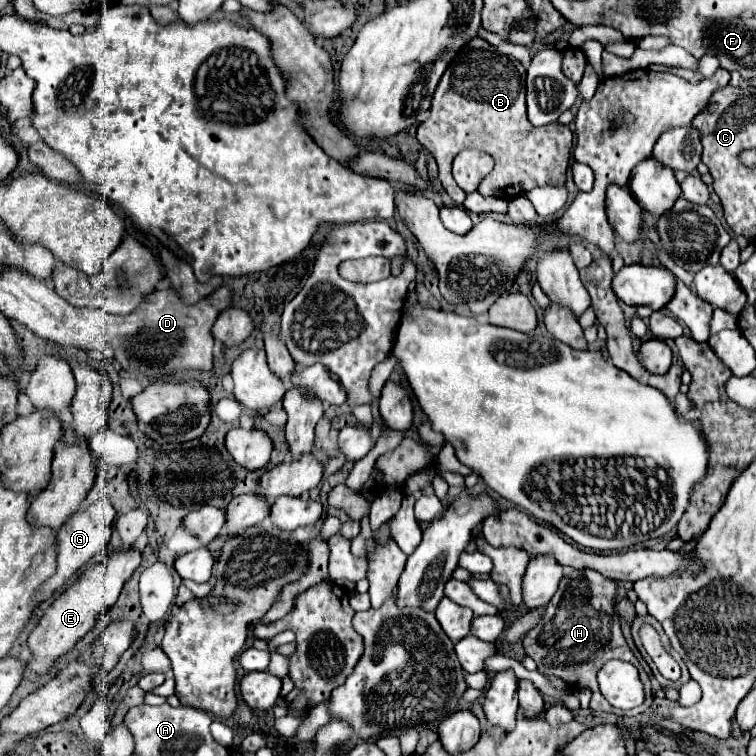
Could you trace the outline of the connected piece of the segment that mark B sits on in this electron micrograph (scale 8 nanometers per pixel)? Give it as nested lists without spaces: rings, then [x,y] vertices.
[[[474,37],[468,47],[458,55],[460,63],[466,65],[450,65],[448,71],[442,75],[438,89],[432,99],[432,109],[430,117],[418,127],[418,141],[434,155],[440,171],[440,181],[452,201],[456,205],[464,203],[466,193],[456,185],[452,177],[452,159],[456,153],[462,149],[478,149],[484,153],[490,153],[492,159],[496,161],[494,171],[486,175],[486,179],[481,182],[479,192],[484,197],[502,197],[502,199],[514,199],[524,193],[528,193],[534,187],[544,187],[544,185],[564,185],[566,181],[566,169],[568,169],[568,159],[570,159],[570,149],[572,149],[572,133],[566,125],[558,122],[542,127],[532,127],[526,119],[526,69],[524,65],[510,55],[502,57],[490,43],[486,43],[480,37]]]

